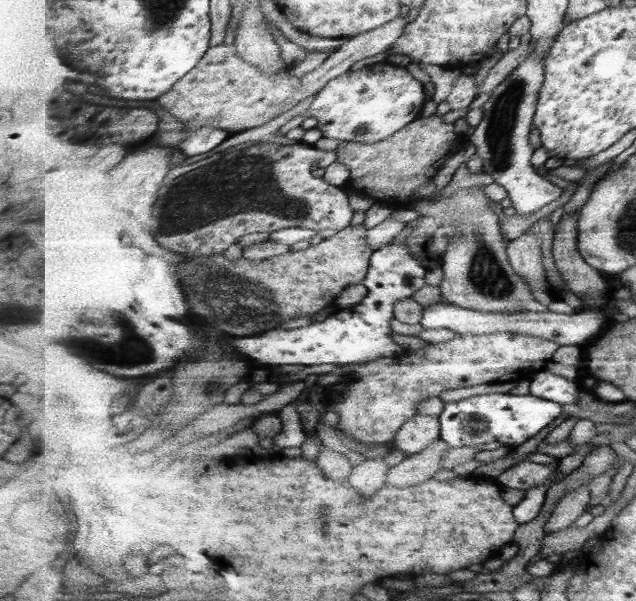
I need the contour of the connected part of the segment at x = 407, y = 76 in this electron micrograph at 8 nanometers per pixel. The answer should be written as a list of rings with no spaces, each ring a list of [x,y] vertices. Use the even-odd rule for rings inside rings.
[[[380,59],[376,64],[351,70],[330,81],[311,104],[309,115],[319,121],[317,127],[324,137],[379,144],[423,117],[426,95],[426,84],[415,79],[405,65]]]

